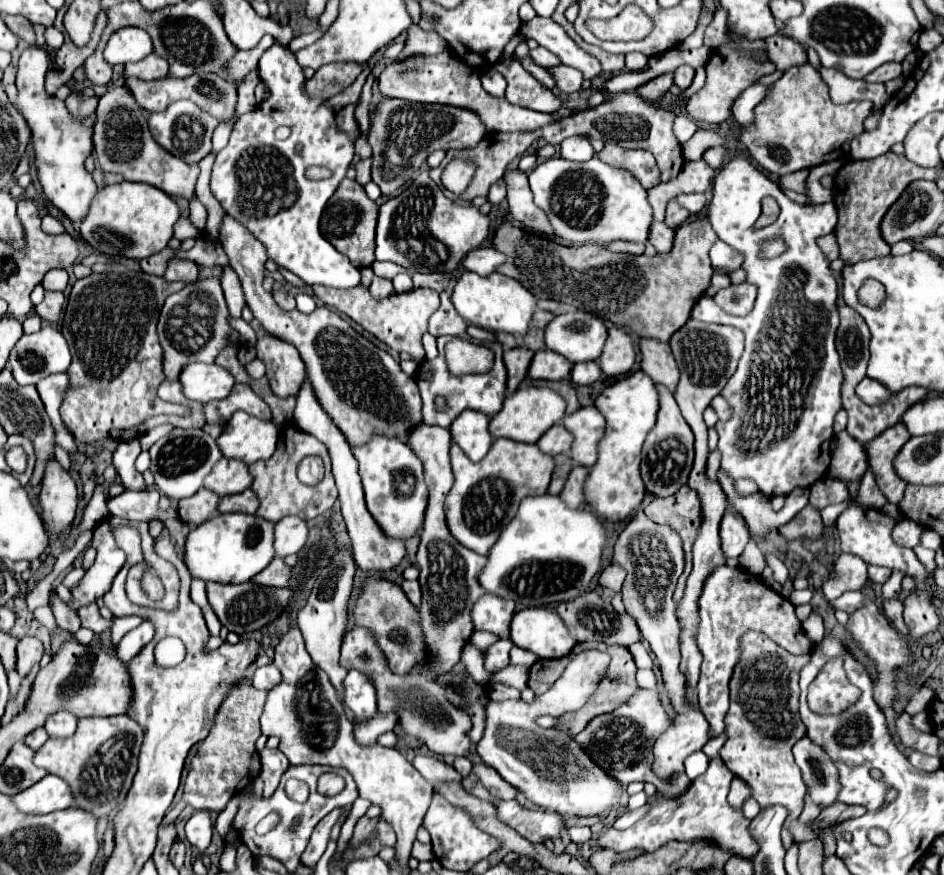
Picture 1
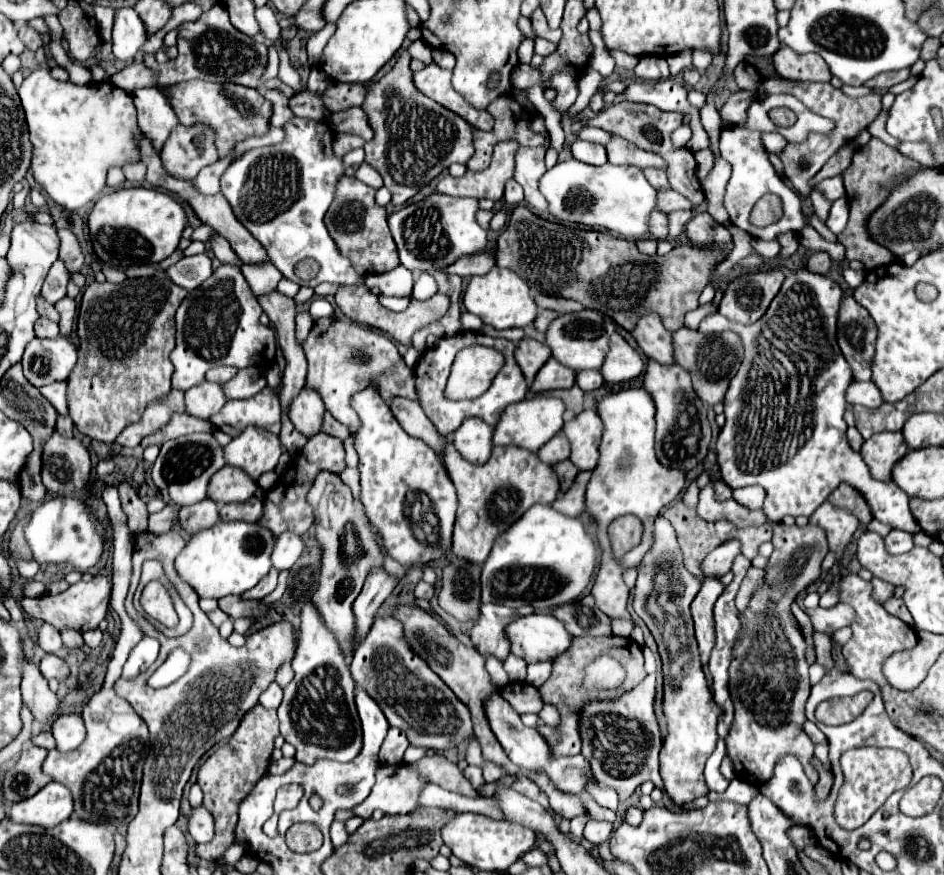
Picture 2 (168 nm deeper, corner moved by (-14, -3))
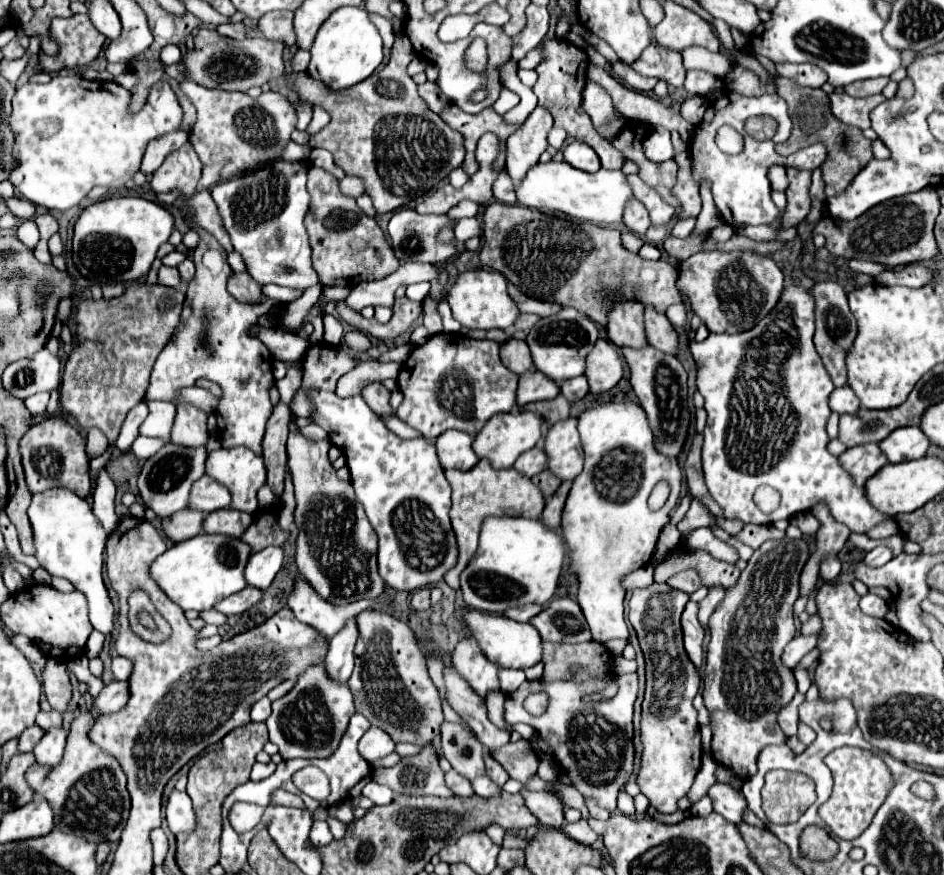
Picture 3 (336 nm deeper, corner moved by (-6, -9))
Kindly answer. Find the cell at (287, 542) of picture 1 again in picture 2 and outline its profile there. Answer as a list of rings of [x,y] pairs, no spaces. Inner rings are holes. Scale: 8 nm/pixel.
[[[283,533],[277,537],[277,543],[275,543],[275,549],[273,549],[273,555],[271,555],[271,561],[273,561],[273,567],[283,571],[283,569],[289,569],[295,565],[295,561],[301,557],[303,553],[303,539],[301,535],[297,533]]]

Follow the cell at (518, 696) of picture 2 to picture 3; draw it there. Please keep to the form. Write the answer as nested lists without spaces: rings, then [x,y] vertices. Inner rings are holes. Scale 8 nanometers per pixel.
[[[619,675],[619,683],[621,683],[621,689],[613,699],[605,699],[605,701],[597,701],[597,703],[581,701],[579,699],[579,685],[583,685],[583,683],[573,683],[573,681],[555,681],[555,683],[543,683],[543,679],[525,681],[517,691],[505,695],[505,719],[509,723],[521,721],[521,723],[531,725],[537,731],[537,735],[549,743],[549,747],[553,749],[555,763],[561,767],[563,773],[567,773],[567,777],[571,779],[571,785],[577,791],[581,791],[585,797],[597,799],[597,805],[607,809],[609,813],[615,811],[617,793],[623,789],[625,781],[633,773],[633,741],[631,739],[633,739],[633,703],[637,699],[637,677],[633,683],[633,681],[625,681]],[[531,691],[549,693],[549,707],[541,717],[533,717],[523,709],[523,699]]]

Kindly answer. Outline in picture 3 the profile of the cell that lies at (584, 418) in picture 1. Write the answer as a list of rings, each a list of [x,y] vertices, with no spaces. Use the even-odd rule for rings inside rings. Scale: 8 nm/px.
[[[569,417],[565,421],[557,421],[549,433],[545,435],[547,467],[561,481],[573,481],[583,469],[583,447],[577,433],[577,419]]]

